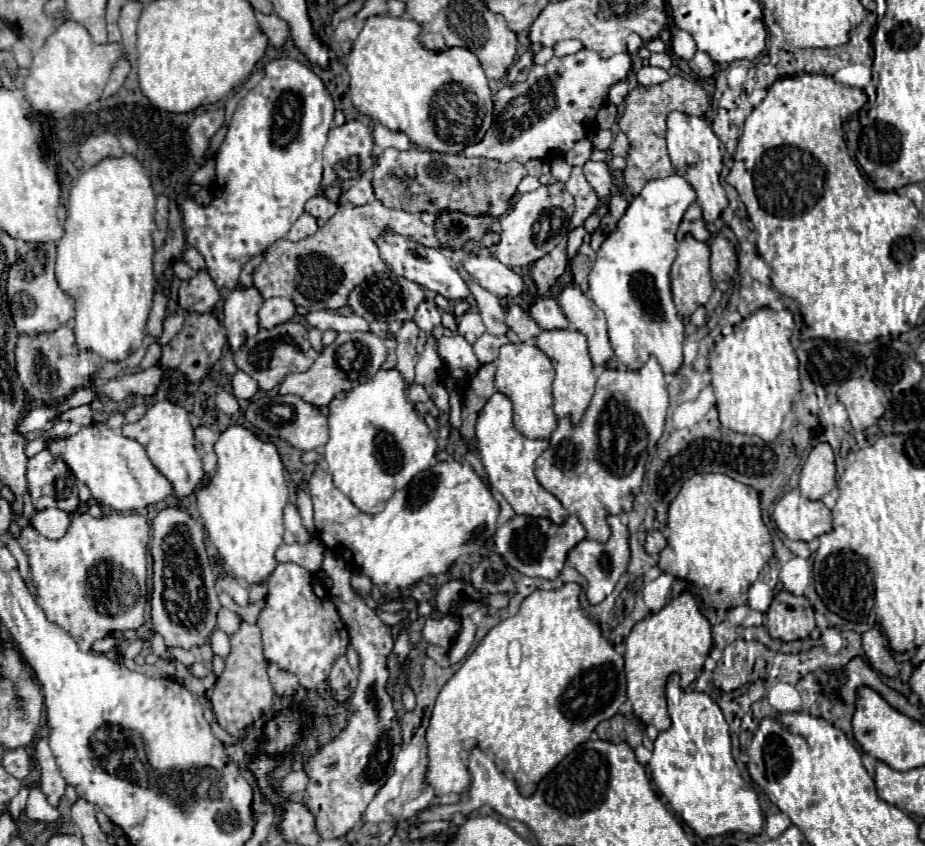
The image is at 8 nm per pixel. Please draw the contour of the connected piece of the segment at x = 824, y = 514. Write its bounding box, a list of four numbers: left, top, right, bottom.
[773,489,833,541]

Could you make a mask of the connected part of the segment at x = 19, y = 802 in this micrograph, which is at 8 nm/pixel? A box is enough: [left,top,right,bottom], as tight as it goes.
[11,785,33,819]

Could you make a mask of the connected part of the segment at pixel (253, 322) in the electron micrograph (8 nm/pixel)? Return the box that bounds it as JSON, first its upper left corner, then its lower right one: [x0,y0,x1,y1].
[223,285,263,351]

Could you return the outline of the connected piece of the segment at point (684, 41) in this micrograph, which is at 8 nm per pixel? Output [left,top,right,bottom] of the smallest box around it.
[671,29,697,61]

